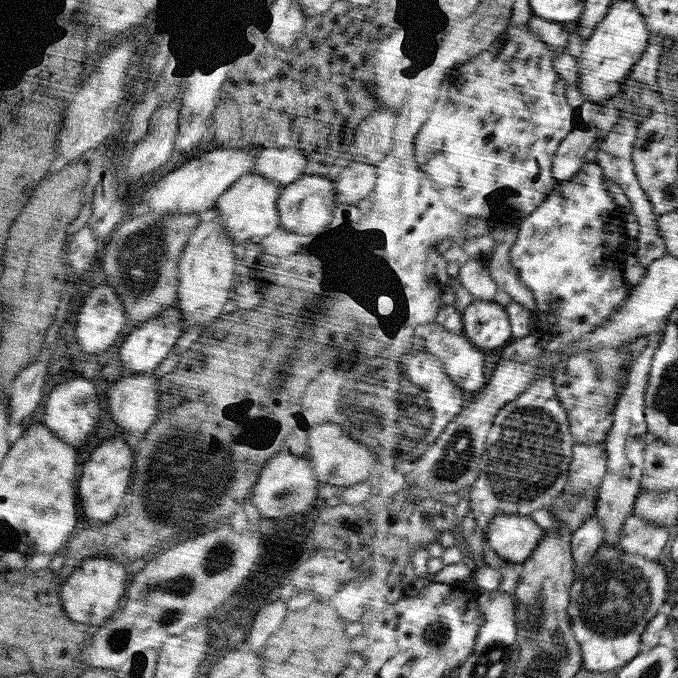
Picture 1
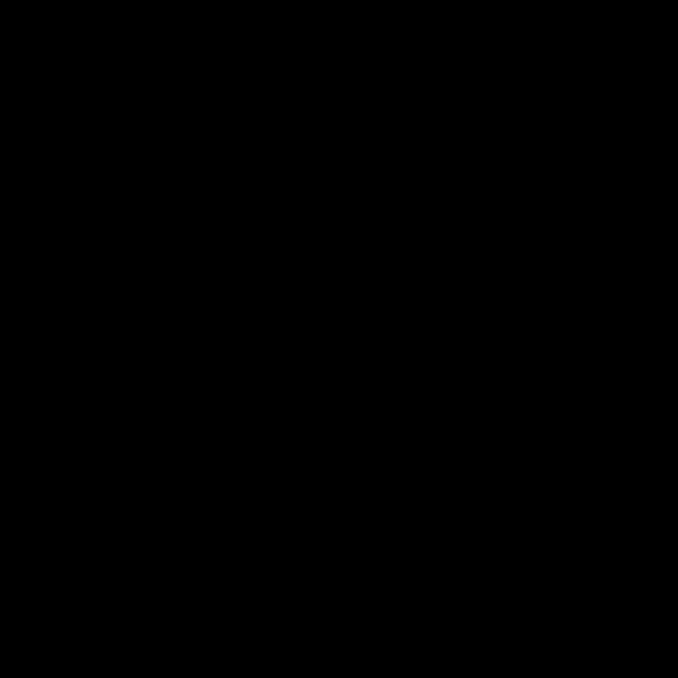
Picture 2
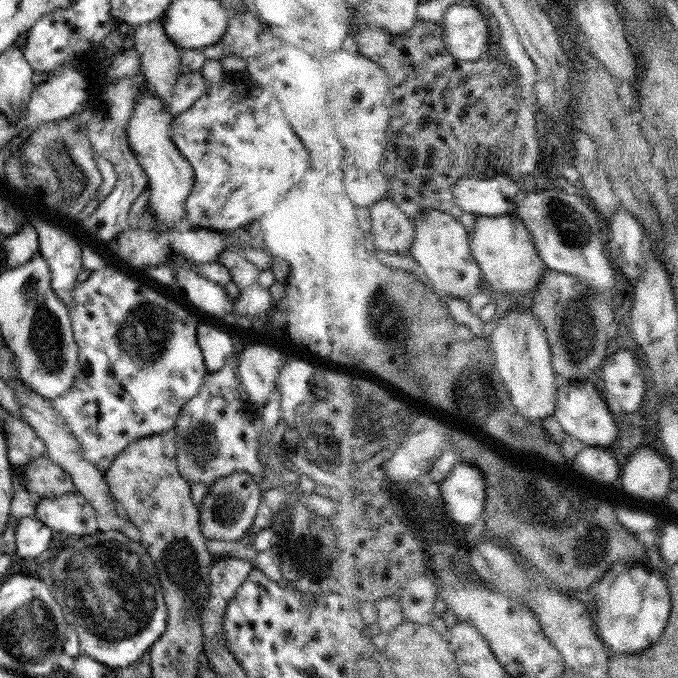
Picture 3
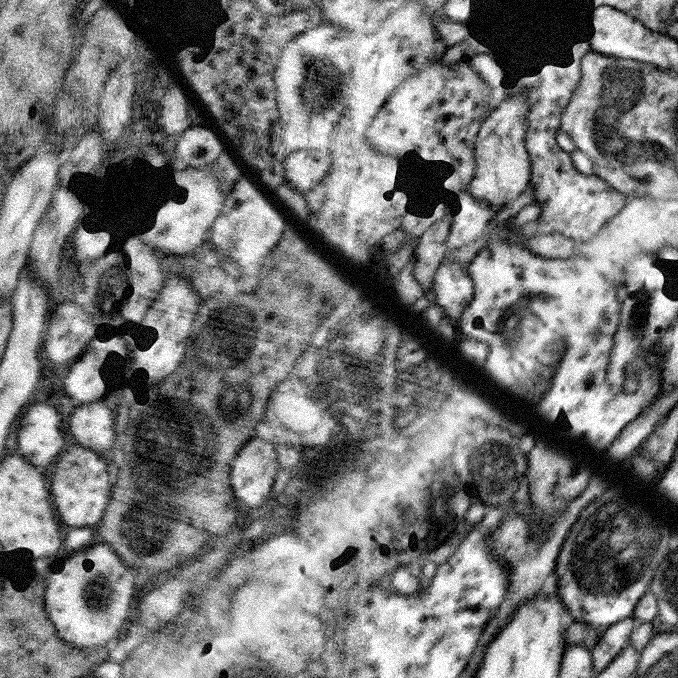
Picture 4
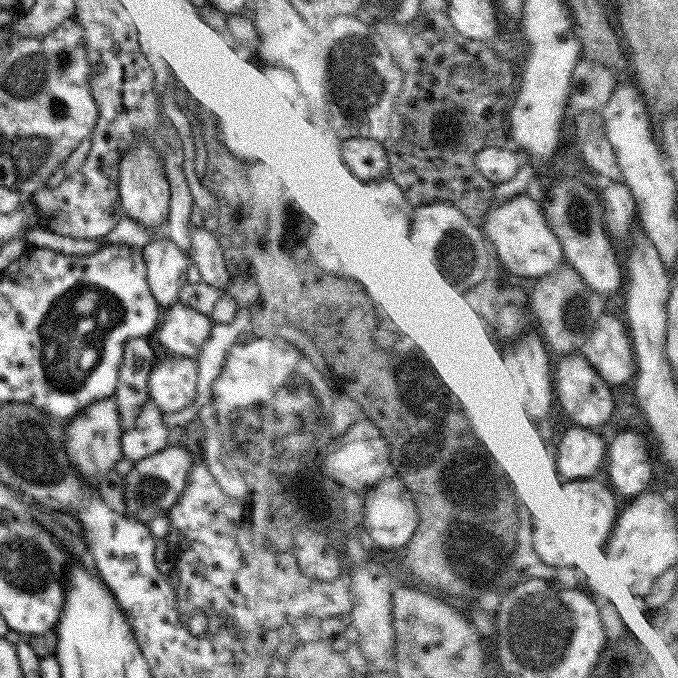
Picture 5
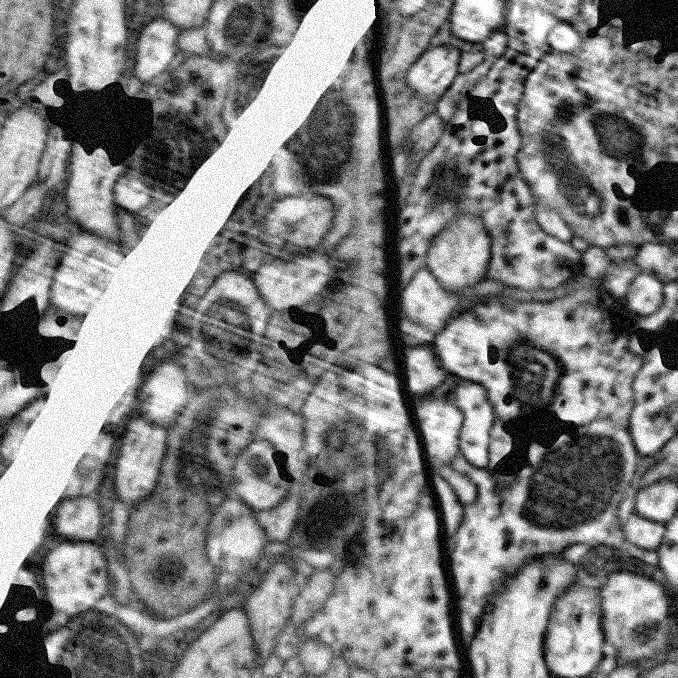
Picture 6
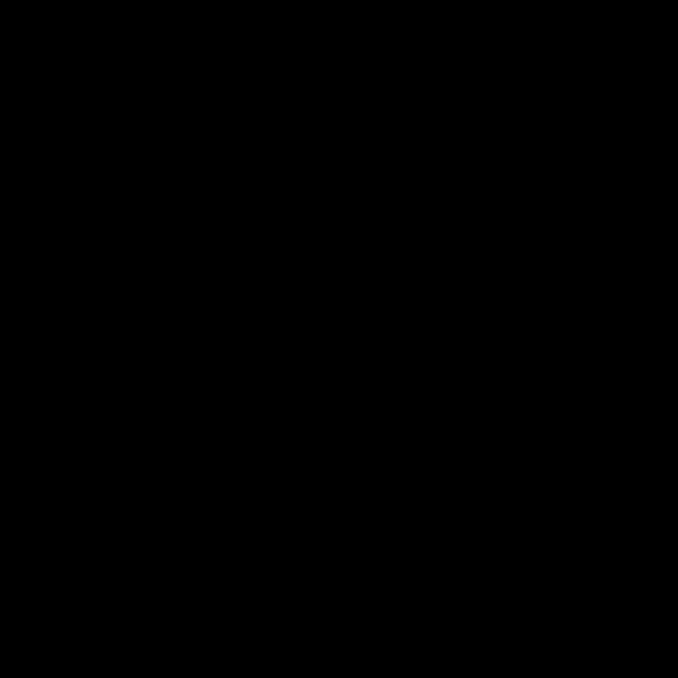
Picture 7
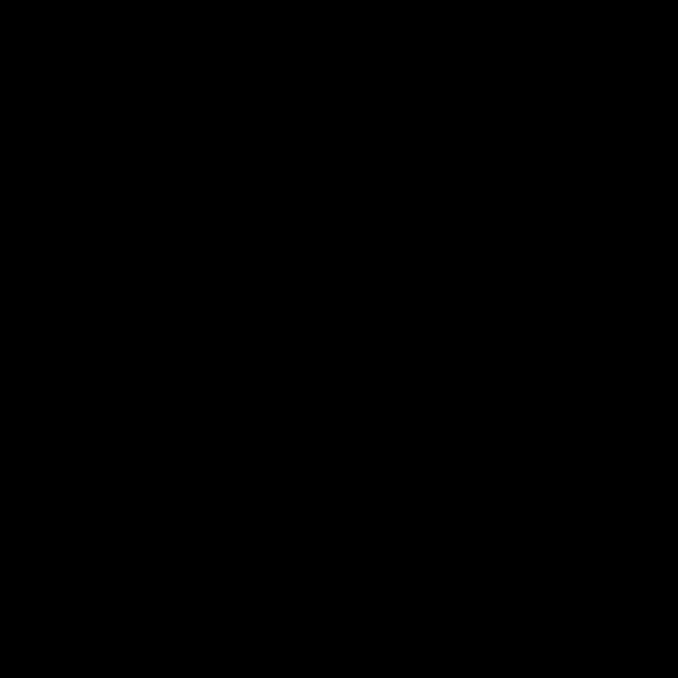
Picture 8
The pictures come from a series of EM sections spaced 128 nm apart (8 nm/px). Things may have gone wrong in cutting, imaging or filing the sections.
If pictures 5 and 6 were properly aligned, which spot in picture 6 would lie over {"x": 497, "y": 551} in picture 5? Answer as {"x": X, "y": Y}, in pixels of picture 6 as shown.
{"x": 139, "y": 588}

